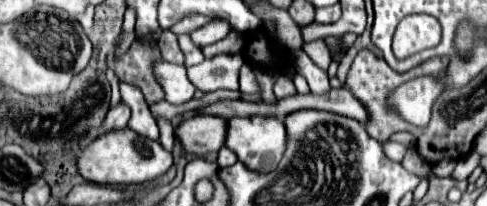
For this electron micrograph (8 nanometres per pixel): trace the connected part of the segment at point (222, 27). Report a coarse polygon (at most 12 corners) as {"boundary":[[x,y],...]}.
{"boundary":[[214,20],[214,24],[190,32],[198,48],[226,38],[230,26]]}

